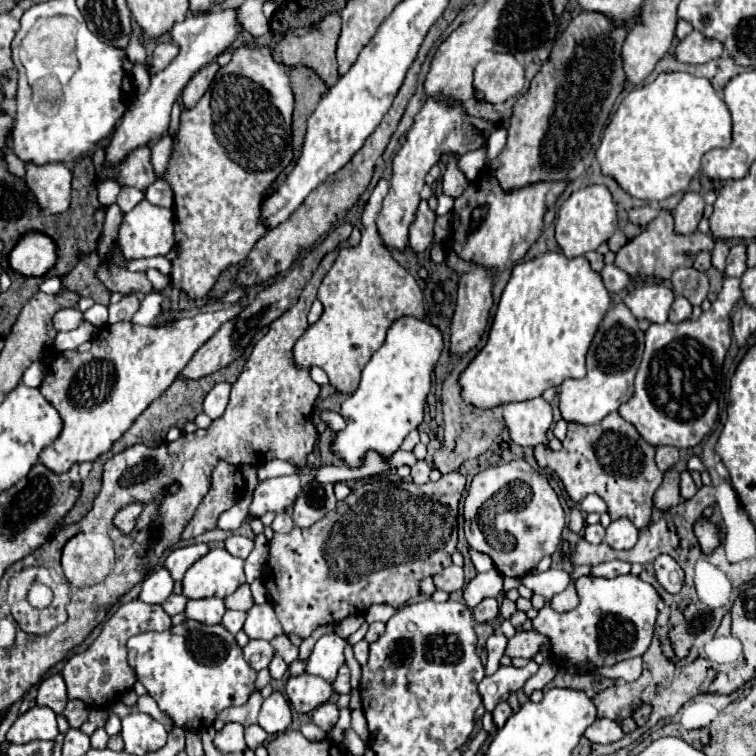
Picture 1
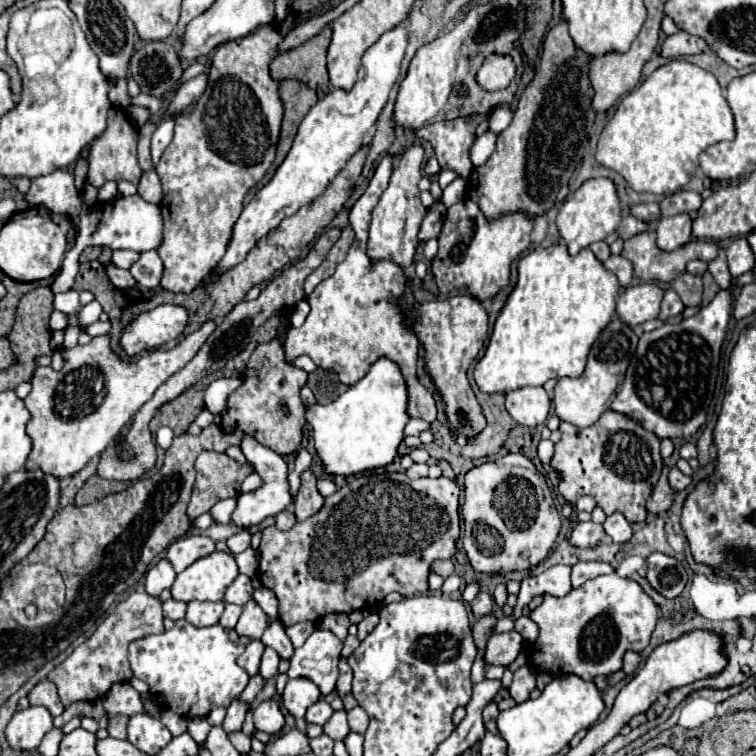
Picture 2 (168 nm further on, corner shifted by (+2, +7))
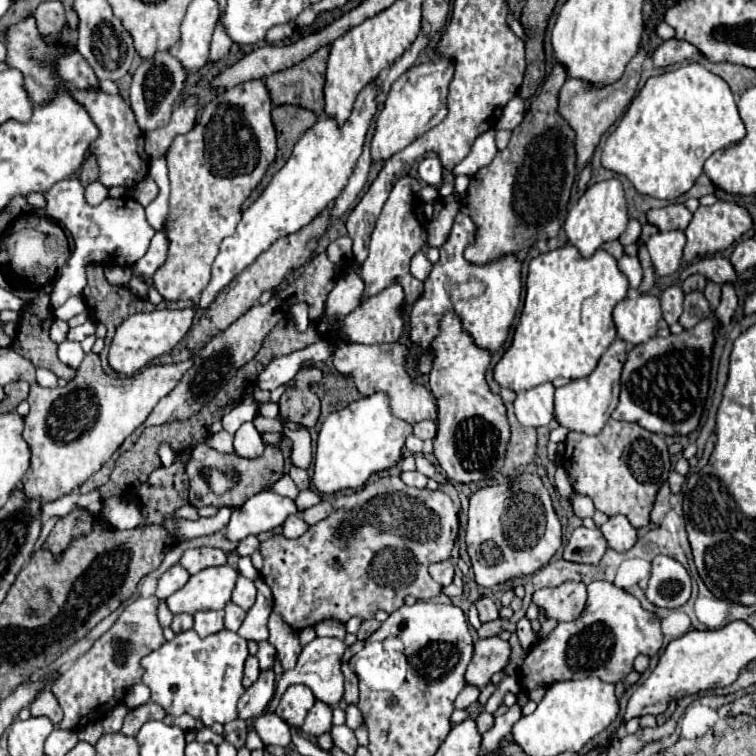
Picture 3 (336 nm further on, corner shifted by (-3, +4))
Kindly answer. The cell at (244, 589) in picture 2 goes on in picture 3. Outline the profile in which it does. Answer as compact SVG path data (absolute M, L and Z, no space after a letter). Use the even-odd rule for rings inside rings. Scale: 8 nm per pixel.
M239 574L235 590L233 590L233 602L241 606L243 610L249 610L255 604L255 598L257 598L257 590L255 590L253 580Z

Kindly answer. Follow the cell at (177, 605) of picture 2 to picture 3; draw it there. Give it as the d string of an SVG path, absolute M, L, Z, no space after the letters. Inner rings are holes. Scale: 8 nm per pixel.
M181 614L181 616L173 616L173 622L171 622L171 630L175 634L183 632L183 630L191 630L193 628L193 616L189 614Z

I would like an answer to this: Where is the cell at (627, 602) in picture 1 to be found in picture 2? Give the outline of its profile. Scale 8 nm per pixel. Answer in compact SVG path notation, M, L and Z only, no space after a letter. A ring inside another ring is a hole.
M610 573L588 579L584 585L572 589L566 597L544 595L544 601L530 613L530 619L540 627L540 635L534 643L536 653L530 653L530 665L538 671L550 671L554 675L574 673L586 681L592 681L596 675L610 675L620 671L626 651L644 651L658 621L658 605L640 587L640 583L628 577L620 577L618 573Z

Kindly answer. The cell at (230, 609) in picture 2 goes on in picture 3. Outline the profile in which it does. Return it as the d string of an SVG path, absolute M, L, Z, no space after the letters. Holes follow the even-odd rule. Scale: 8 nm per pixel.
M229 602L229 604L225 606L225 628L227 628L227 630L237 632L239 626L241 626L241 622L243 622L243 618L245 618L245 610L243 610L243 608L239 608L239 606L233 604L233 602Z

